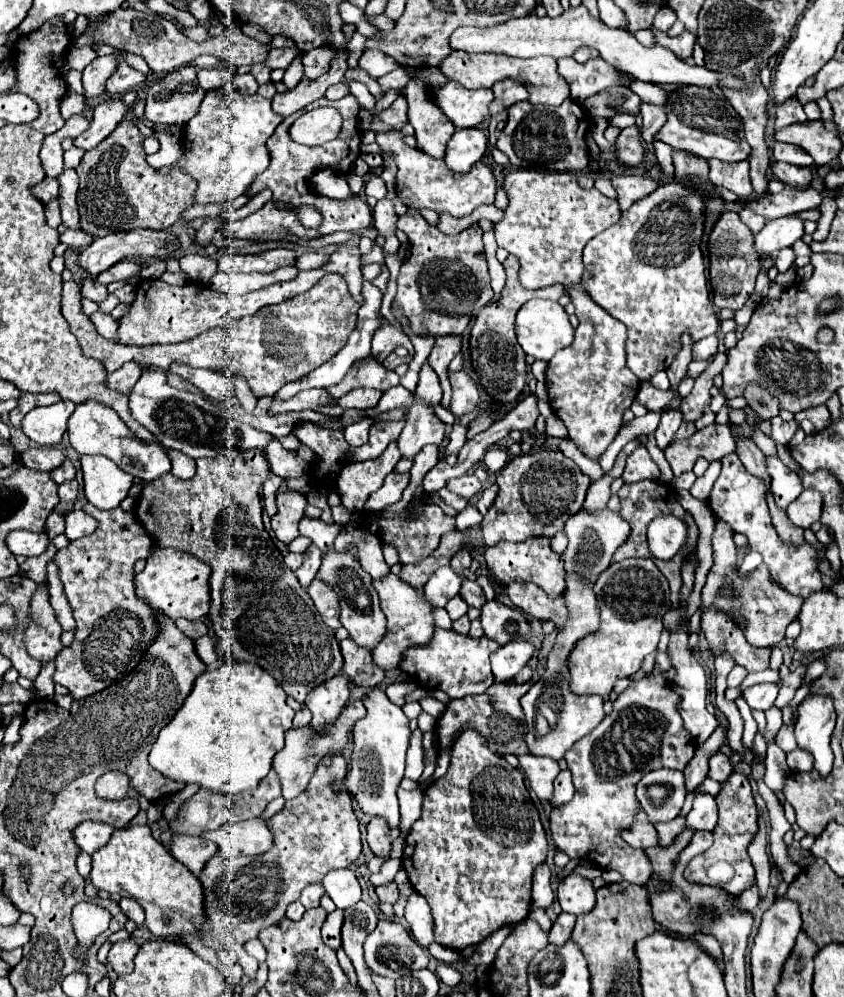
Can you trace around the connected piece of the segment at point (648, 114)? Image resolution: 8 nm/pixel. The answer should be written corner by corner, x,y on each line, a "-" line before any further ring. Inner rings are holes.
642,104
642,140
646,144
652,144
654,138
654,130
658,130
658,126
662,126
662,122
666,122
666,112
662,106
652,106
652,104

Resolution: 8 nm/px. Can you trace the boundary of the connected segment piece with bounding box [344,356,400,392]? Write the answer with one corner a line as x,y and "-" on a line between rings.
372,356
360,360
360,366
362,368
350,368
348,374
344,376
344,380
348,380
354,388
376,388
384,392
400,384
400,378
396,376
396,372
384,368

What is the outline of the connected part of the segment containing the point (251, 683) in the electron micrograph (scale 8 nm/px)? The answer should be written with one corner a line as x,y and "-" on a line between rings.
226,660
222,666
206,670
196,678
192,694
184,700
170,724
160,730
160,736
148,756
150,766
166,778
180,780
184,784
196,782
210,792
238,794
242,790
256,788
270,772
274,754
284,746
284,732
292,726
294,710
286,704
286,698
288,694
274,680
274,676
258,664

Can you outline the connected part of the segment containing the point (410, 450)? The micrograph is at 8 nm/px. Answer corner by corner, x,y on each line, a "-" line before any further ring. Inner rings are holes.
428,362
420,368
420,382
414,392
414,402
408,408
406,426
398,438
398,448
402,456
414,458
422,446
440,444
446,434
446,424
436,416
434,406
440,404
442,388
438,376
430,368

